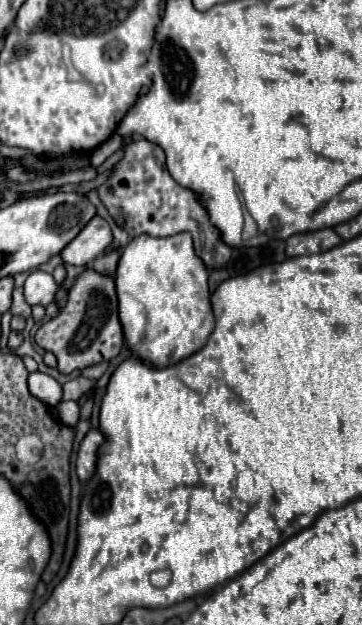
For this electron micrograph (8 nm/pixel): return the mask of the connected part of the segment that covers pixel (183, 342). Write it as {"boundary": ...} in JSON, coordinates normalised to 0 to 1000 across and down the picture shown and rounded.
{"boundary":[[[392,374],[387,381],[359,384],[343,397],[326,432],[315,442],[320,467],[326,467],[326,502],[343,531],[343,547],[354,560],[420,589],[475,586],[541,560],[552,560],[591,528],[591,502],[580,490],[580,464],[575,464],[575,435],[552,413],[541,413],[530,400],[525,374],[481,374],[464,381],[420,381]]]}

